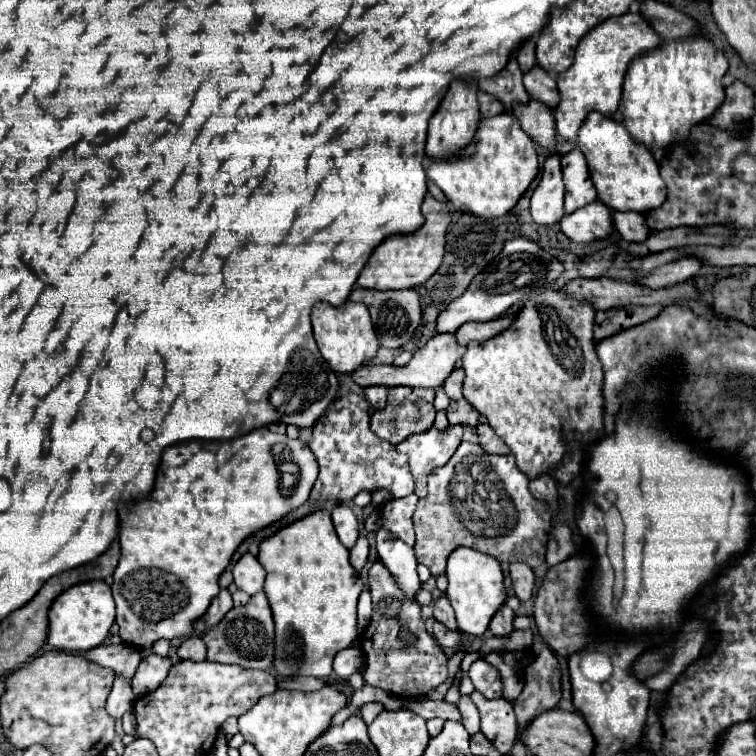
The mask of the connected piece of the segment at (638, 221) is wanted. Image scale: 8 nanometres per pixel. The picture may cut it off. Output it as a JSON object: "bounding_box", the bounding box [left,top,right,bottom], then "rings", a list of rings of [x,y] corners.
{"bounding_box":[614,212,650,242],"rings":[[[614,212],[614,228],[628,242],[644,242],[650,236],[646,218],[638,212]]]}

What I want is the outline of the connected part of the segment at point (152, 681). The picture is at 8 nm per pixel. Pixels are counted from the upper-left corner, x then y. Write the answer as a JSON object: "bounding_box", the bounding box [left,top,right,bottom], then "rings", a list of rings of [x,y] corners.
{"bounding_box":[132,654,172,696],"rings":[[[148,654],[142,658],[136,676],[132,678],[132,690],[136,696],[148,694],[152,690],[156,690],[156,686],[160,686],[164,682],[164,678],[168,676],[172,662],[164,656],[158,654]]]}

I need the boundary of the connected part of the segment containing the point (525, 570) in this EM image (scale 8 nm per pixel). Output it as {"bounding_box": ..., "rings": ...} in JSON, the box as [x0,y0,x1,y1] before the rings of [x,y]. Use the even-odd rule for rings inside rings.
{"bounding_box":[510,562,536,600],"rings":[[[516,562],[516,564],[510,564],[510,578],[514,584],[514,594],[520,600],[530,600],[534,592],[534,582],[536,582],[534,570],[524,566],[524,562]]]}

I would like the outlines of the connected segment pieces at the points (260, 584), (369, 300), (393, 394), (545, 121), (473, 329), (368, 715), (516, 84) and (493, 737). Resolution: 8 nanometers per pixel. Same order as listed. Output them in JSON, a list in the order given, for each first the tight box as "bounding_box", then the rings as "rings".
[{"bounding_box":[232,554,266,596],"rings":[[[244,554],[236,562],[232,574],[234,574],[234,584],[238,586],[238,590],[244,590],[250,596],[254,596],[256,592],[260,592],[264,588],[266,570],[252,554]]]},{"bounding_box":[350,288,420,348],"rings":[[[354,288],[350,294],[352,302],[362,302],[368,306],[372,322],[376,326],[380,344],[384,348],[402,348],[416,332],[416,326],[420,324],[420,298],[414,290],[392,290],[392,292],[378,292],[378,290],[362,290]]]},{"bounding_box":[370,386,436,444],"rings":[[[404,386],[388,388],[386,408],[372,414],[372,422],[370,422],[372,432],[386,442],[400,444],[404,438],[412,434],[422,434],[424,430],[430,430],[436,418],[434,396],[436,396],[436,390],[428,390],[428,388],[404,388]]]},{"bounding_box":[512,100,556,154],"rings":[[[532,100],[526,106],[514,106],[512,114],[538,146],[542,146],[548,154],[556,154],[556,128],[548,106]]]},{"bounding_box":[456,314,516,346],"rings":[[[508,314],[488,322],[466,322],[464,326],[460,326],[460,330],[456,330],[456,340],[464,346],[470,342],[486,342],[488,338],[504,332],[514,322],[514,318],[516,314]]]},{"bounding_box":[361,702,384,725],"rings":[[[379,702],[366,703],[361,707],[361,716],[365,723],[369,725],[382,710],[384,710],[384,706]]]},{"bounding_box":[478,58,530,110],"rings":[[[510,58],[506,68],[500,70],[496,76],[480,80],[478,86],[480,86],[482,92],[496,96],[496,100],[500,100],[506,110],[512,110],[514,104],[530,102],[530,96],[524,90],[524,84],[522,84],[520,66],[514,58]]]},{"bounding_box":[470,692,518,754],"rings":[[[480,692],[470,694],[472,702],[476,704],[480,718],[482,718],[482,732],[484,736],[496,746],[498,752],[506,754],[514,746],[518,738],[518,722],[508,700],[488,700]]]}]

